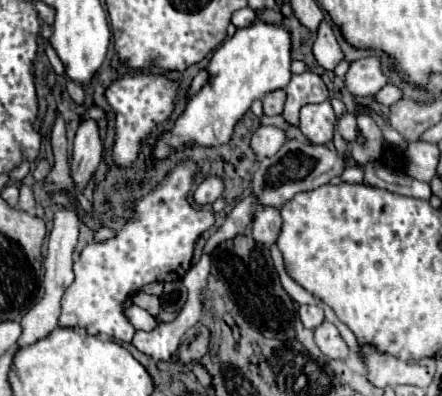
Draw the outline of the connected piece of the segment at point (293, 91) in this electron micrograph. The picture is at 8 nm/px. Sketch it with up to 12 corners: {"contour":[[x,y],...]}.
{"contour":[[314,72],[292,76],[286,86],[284,120],[298,126],[304,104],[328,100],[322,78]]}

